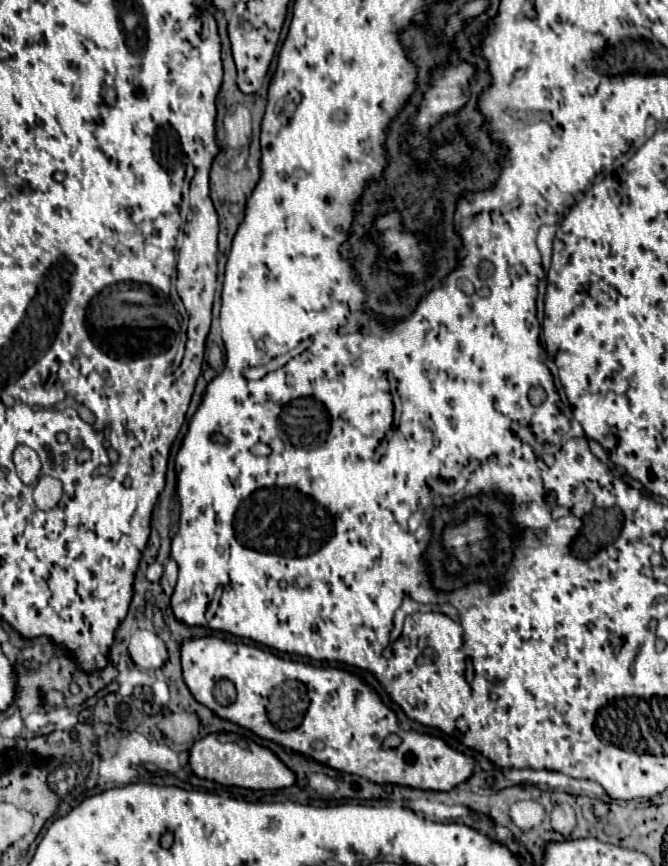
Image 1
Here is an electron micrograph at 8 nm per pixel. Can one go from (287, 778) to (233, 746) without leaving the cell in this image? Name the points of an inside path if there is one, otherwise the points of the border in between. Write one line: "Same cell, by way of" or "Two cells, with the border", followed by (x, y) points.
Same cell, by way of (260, 765)

